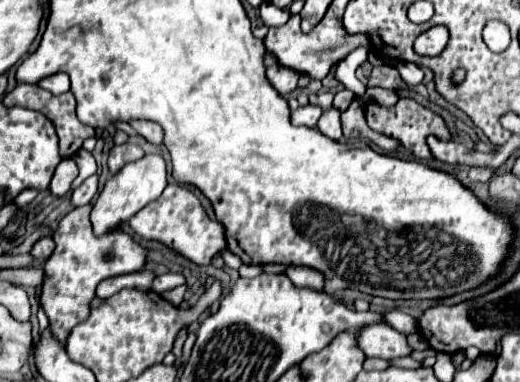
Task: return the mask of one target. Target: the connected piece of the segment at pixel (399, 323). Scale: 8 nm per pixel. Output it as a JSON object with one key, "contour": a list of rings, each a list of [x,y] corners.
{"contour":[[[389,311],[389,313],[385,313],[385,317],[387,317],[387,323],[389,323],[393,329],[397,329],[399,333],[403,333],[403,335],[421,333],[417,321],[415,321],[413,317],[401,313],[401,311]]]}

